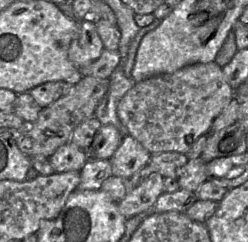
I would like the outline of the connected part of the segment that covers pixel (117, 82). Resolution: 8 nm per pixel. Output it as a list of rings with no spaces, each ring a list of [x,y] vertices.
[[[156,20],[146,26],[139,29],[137,35],[132,40],[129,50],[128,57],[124,67],[124,72],[121,69],[120,62],[116,69],[113,71],[109,78],[109,88],[104,97],[105,108],[106,108],[106,121],[107,124],[111,124],[116,127],[120,133],[124,135],[127,134],[125,126],[121,123],[117,115],[117,104],[119,100],[124,96],[124,94],[129,91],[136,83],[131,76],[131,72],[135,63],[135,58],[137,54],[138,47],[142,38],[149,32],[155,30],[157,25],[160,25],[162,20]]]

